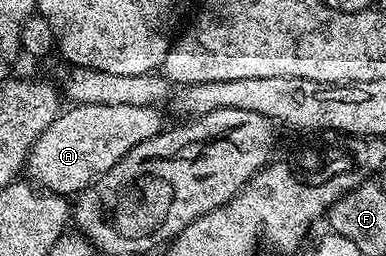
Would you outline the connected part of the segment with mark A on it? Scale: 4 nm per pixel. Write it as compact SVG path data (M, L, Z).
M71 104L63 108L44 135L36 139L26 156L25 172L30 172L29 180L43 190L59 195L77 195L97 177L112 171L112 167L116 167L132 147L163 132L162 111L153 105Z

